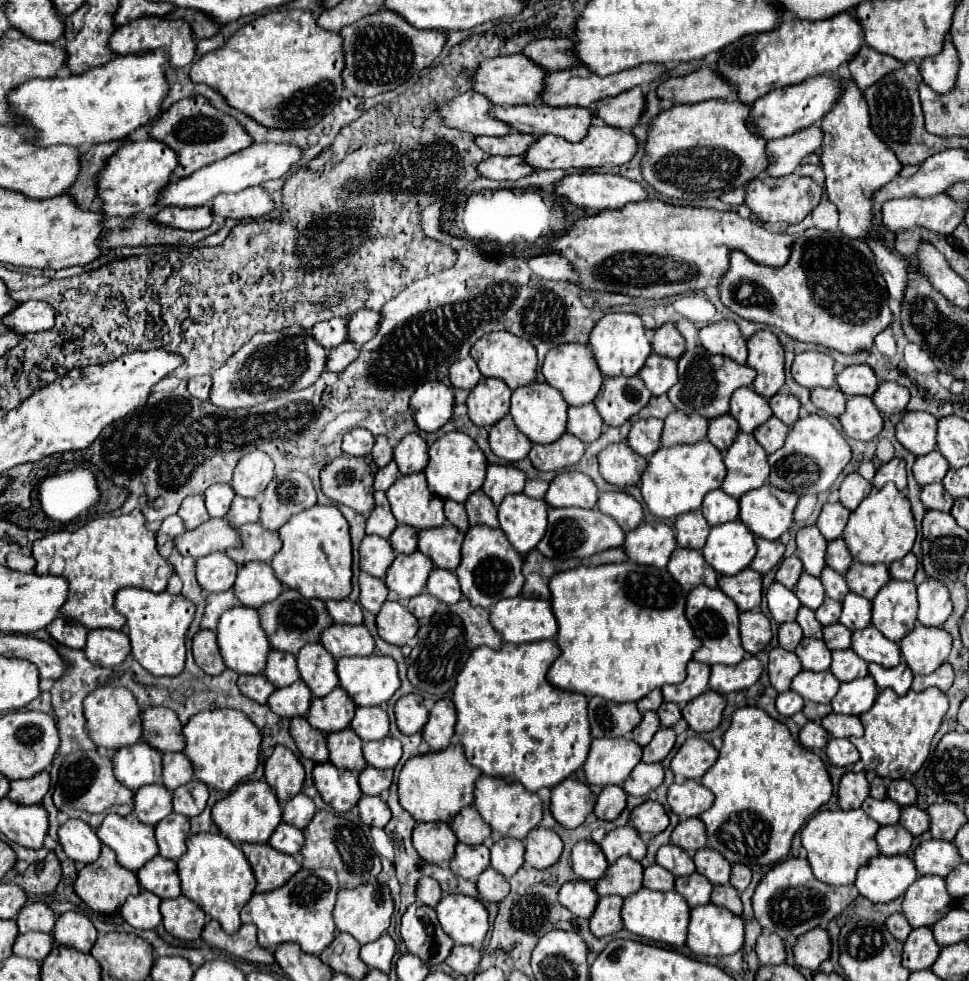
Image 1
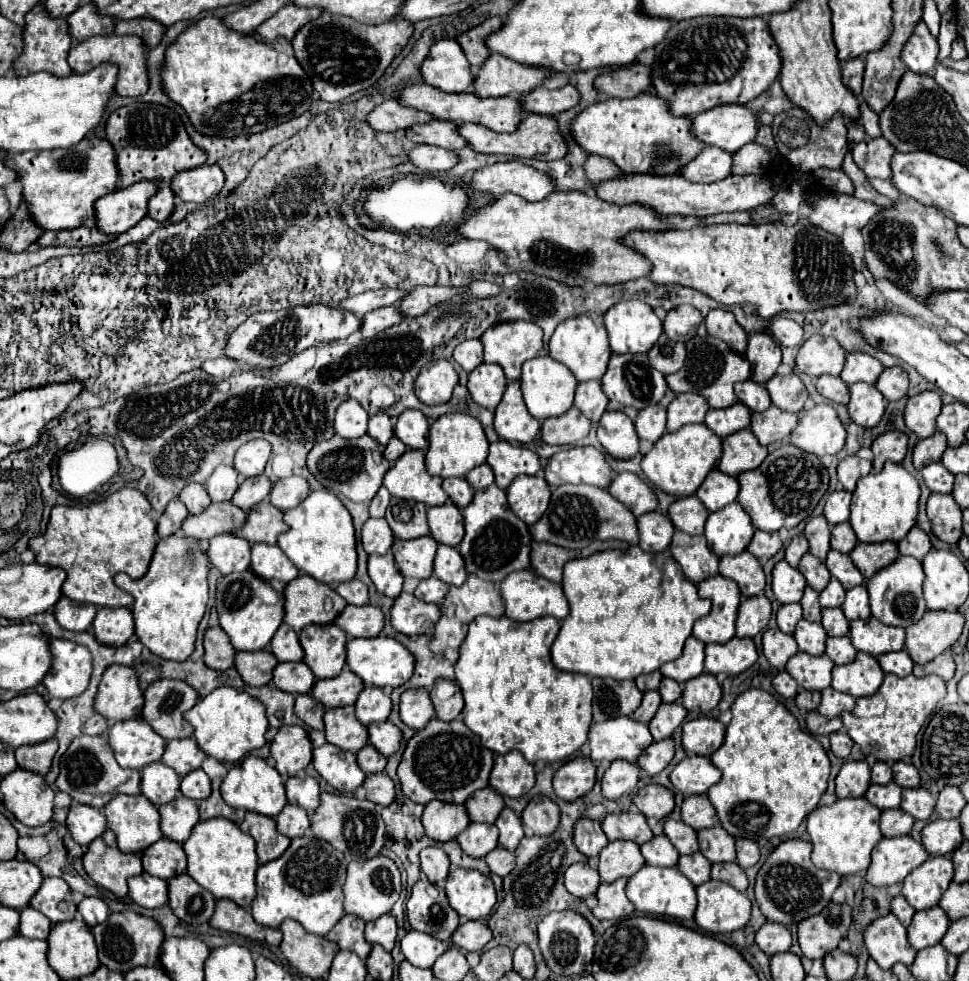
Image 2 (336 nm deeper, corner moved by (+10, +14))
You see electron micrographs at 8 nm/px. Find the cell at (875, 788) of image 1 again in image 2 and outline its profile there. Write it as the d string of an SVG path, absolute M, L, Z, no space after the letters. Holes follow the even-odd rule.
M875 762L871 768L871 782L889 784L891 782L891 766L887 762Z

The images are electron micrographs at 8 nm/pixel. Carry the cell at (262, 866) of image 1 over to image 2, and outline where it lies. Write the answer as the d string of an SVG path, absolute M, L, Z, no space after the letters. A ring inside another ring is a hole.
M247 812L245 820L241 822L241 830L255 838L259 864L279 858L285 852L285 848L291 844L291 840L287 836L277 832L275 820L269 816L263 816L263 814Z

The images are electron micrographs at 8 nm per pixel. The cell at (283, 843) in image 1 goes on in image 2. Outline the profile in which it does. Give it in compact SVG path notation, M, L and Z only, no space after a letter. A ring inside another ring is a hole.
M287 804L279 816L275 818L277 828L281 834L289 836L289 838L297 838L297 836L305 836L309 830L309 812L295 806L295 804Z

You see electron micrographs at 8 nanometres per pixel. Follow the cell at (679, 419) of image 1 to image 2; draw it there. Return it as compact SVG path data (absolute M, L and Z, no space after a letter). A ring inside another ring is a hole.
M677 394L667 408L667 432L677 432L691 422L703 422L709 402L699 394Z

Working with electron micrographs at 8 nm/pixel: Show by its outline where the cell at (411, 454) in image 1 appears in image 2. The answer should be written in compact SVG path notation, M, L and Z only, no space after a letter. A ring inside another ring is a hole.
M405 410L395 424L395 436L409 448L427 450L427 434L429 422L427 416L419 410Z

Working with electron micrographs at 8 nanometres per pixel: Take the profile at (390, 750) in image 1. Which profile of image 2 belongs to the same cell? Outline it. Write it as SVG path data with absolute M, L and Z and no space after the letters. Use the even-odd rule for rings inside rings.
M389 720L369 726L369 742L387 758L399 750L401 738L403 738L403 732Z

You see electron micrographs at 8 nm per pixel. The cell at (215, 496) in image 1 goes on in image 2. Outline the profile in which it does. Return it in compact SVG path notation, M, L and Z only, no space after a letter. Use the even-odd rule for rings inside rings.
M219 466L207 480L207 492L213 502L231 500L235 490L239 488L239 472L233 466Z

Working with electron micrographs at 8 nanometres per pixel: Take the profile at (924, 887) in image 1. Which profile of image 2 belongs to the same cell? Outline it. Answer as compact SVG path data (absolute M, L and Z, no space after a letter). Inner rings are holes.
M929 856L903 880L903 896L917 910L937 906L953 880L953 862L949 856Z

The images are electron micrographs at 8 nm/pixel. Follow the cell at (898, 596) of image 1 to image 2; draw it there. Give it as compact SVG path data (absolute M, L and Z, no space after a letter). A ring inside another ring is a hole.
M899 556L893 564L879 570L867 582L871 614L879 622L887 626L899 626L899 628L907 628L909 624L921 620L921 616L927 612L927 604L923 598L923 580L925 580L925 574L923 574L921 562L913 556Z

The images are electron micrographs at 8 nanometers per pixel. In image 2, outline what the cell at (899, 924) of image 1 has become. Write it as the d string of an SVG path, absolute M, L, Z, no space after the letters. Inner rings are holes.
M899 894L899 896L895 896L895 900L891 902L891 912L899 918L899 922L903 924L903 926L909 926L911 924L911 918L913 918L913 914L915 914L915 908L911 908L909 904L907 904L907 900L905 900L905 896L903 894Z

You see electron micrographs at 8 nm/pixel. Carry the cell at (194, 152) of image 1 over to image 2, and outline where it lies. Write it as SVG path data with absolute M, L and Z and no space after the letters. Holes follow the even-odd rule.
M131 102L115 112L111 112L105 124L105 138L115 150L115 162L119 166L119 180L115 188L131 186L139 180L159 180L169 184L171 178L183 170L201 166L207 158L185 132L185 126L179 122L179 116L165 106Z

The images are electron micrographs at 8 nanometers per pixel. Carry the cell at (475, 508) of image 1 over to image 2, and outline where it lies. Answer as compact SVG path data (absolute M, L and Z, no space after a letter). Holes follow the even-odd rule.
M481 464L481 466L473 468L465 478L467 478L467 482L469 482L475 490L483 490L483 488L487 488L487 486L491 486L491 484L495 482L493 470L491 470L489 464Z

